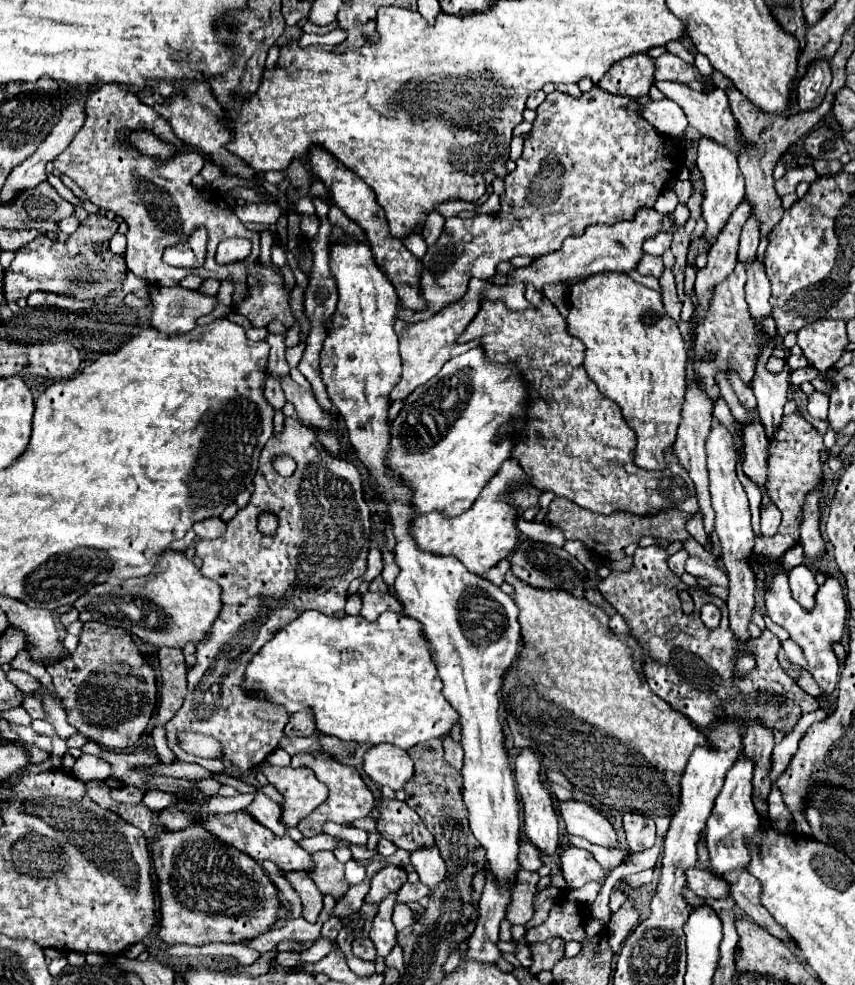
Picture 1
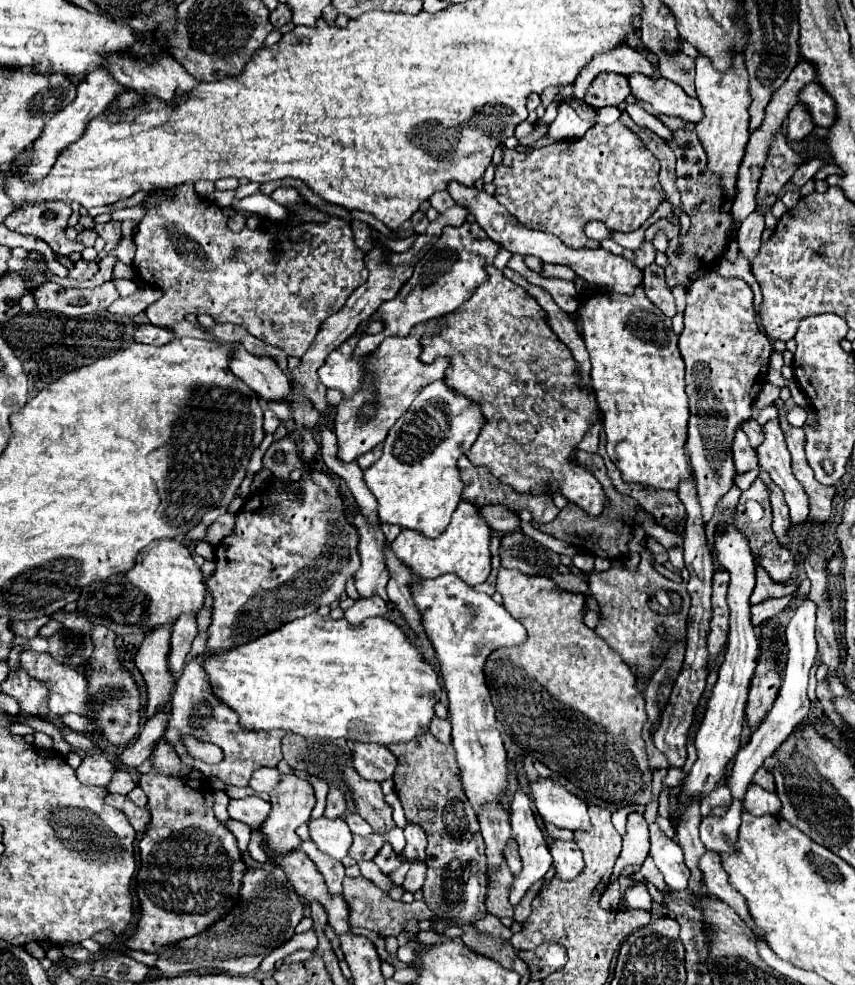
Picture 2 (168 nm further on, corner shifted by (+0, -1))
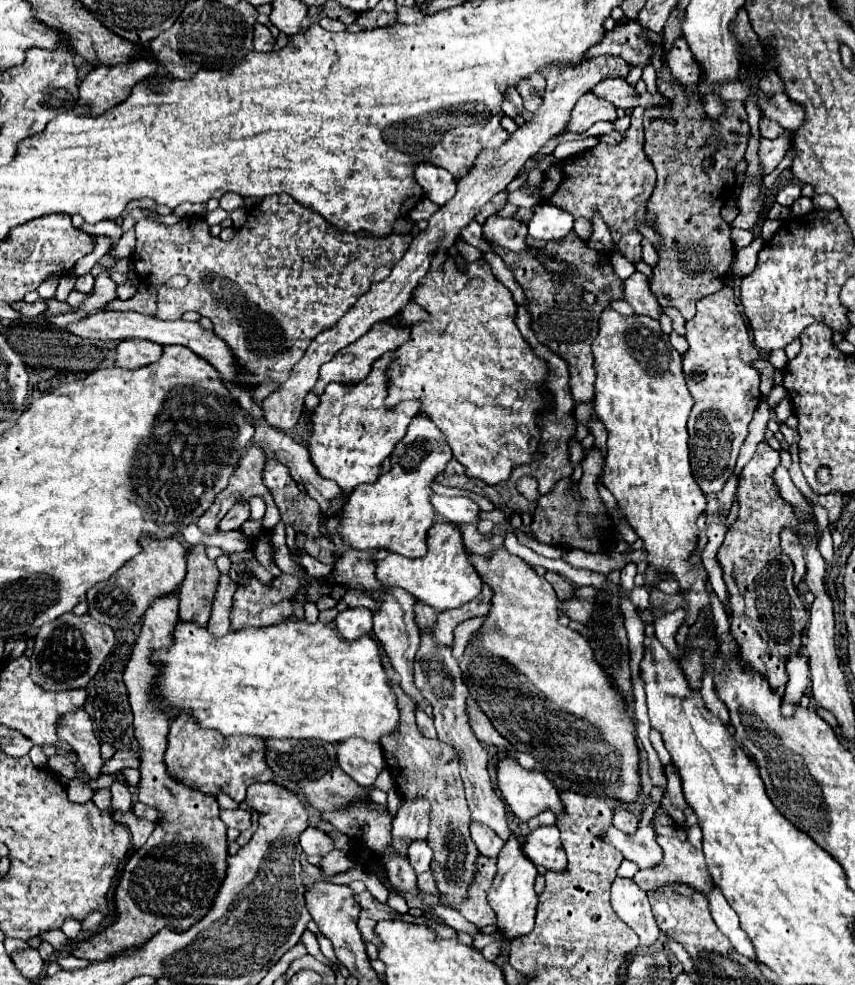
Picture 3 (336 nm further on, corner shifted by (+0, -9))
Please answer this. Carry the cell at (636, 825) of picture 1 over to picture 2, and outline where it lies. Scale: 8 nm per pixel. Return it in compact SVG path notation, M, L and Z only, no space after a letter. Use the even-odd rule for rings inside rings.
M640 812L628 814L628 824L626 824L626 836L624 836L624 846L622 854L614 866L614 878L620 876L622 868L628 864L642 864L648 856L648 824Z

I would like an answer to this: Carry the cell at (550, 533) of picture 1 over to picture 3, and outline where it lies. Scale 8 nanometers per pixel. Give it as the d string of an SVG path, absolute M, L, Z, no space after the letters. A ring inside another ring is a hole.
M434 494L432 496L432 504L436 506L436 514L438 518L442 520L448 520L448 522L472 522L472 524L478 524L480 522L480 506L470 500L470 498L446 498L446 496L438 496Z

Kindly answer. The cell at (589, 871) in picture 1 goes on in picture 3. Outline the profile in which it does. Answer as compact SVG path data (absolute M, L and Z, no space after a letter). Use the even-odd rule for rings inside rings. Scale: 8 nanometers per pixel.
M542 826L526 836L524 854L536 864L552 872L564 872L568 866L566 852L560 842L560 830L556 826Z

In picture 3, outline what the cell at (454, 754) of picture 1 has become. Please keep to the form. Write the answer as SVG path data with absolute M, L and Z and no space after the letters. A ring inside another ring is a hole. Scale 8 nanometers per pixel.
M422 710L416 712L416 724L420 726L420 732L422 732L424 736L428 736L428 738L438 738L436 728L434 728L434 720L432 720L426 712L422 712Z

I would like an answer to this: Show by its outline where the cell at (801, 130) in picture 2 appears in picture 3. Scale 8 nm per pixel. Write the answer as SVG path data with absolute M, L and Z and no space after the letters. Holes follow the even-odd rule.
M786 130L780 138L776 140L766 140L762 138L760 144L760 158L764 162L764 174L770 174L784 158L784 154L794 146L794 138L792 138L792 130Z

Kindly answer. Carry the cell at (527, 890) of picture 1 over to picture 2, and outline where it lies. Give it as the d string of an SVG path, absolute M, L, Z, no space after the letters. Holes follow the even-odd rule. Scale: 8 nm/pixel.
M500 864L500 868L496 872L492 872L490 880L488 880L488 898L486 898L488 914L492 914L496 918L514 916L514 908L508 902L510 884L512 884L512 872L506 868L506 864Z

